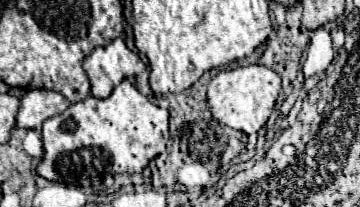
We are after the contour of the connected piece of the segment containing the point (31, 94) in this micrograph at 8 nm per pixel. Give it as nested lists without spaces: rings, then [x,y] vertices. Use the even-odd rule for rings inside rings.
[[[28,90],[20,98],[20,110],[16,116],[16,126],[18,128],[34,128],[40,130],[44,120],[64,112],[70,106],[70,102],[52,90]]]

